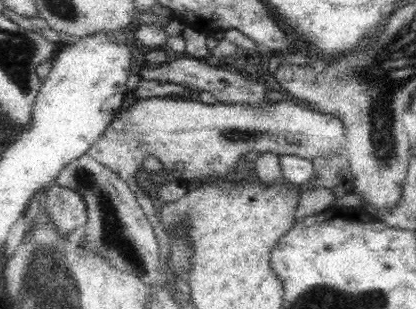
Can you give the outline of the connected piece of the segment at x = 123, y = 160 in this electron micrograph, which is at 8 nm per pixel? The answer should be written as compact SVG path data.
M166 97L143 99L136 101L128 108L121 107L120 111L115 113L111 124L105 128L103 135L97 139L87 154L116 173L131 188L155 231L159 258L165 265L168 265L172 255L171 238L161 224L159 209L153 208L153 201L137 186L137 171L142 169L145 158L153 157L159 160L163 167L175 172L179 180L190 185L199 185L203 180L215 181L213 177L225 179L232 171L235 172L237 161L243 157L254 158L265 153L275 153L278 157L291 155L309 161L317 158L328 160L344 154L345 149L346 135L343 122L333 115L321 114L314 108L303 109L299 105L278 99L259 108L251 108L243 104L205 105L199 101L171 100L170 97Z

